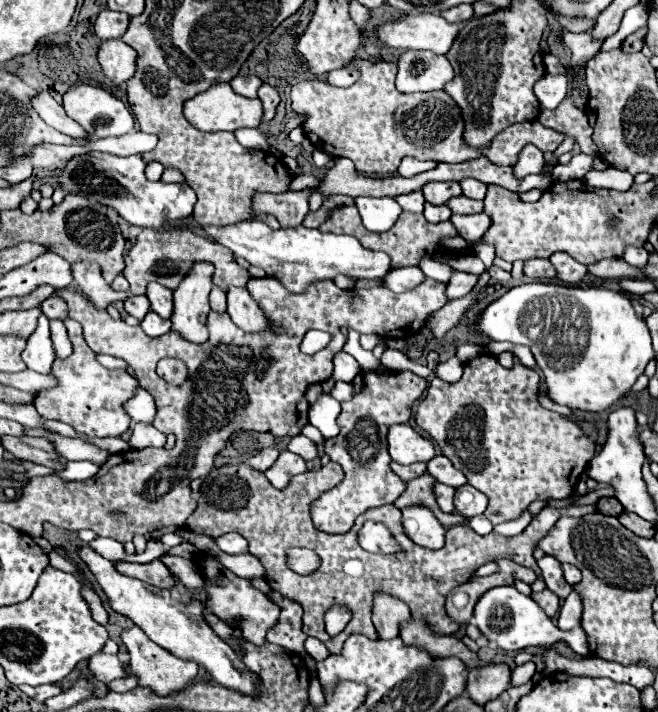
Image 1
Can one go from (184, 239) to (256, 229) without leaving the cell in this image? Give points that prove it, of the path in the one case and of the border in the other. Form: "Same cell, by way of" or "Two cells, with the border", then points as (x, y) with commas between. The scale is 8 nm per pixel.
Two cells, with the border (205, 235), (211, 241), (216, 241), (218, 244), (229, 248), (229, 251), (232, 251), (235, 257)

